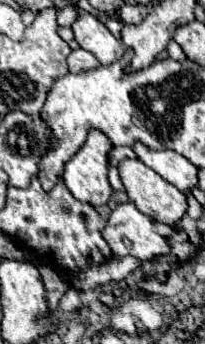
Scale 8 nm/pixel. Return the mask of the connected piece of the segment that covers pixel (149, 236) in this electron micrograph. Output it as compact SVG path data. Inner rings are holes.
M119 203L109 215L103 229L103 237L115 255L125 257L127 253L139 261L149 261L157 255L167 255L169 245L165 237L153 231L151 219L135 209L131 203ZM123 239L131 241L131 249L125 249Z

